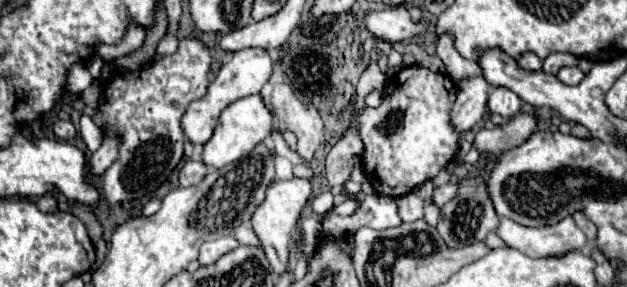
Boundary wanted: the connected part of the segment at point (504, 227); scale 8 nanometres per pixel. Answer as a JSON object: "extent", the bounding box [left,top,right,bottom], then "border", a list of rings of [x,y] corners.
{"extent":[495,217,587,257],"border":[[[501,217],[499,227],[495,231],[505,245],[519,249],[529,257],[549,257],[563,255],[565,251],[581,251],[587,245],[583,231],[575,225],[573,217],[565,217],[563,221],[547,227],[523,227],[507,217]]]}

